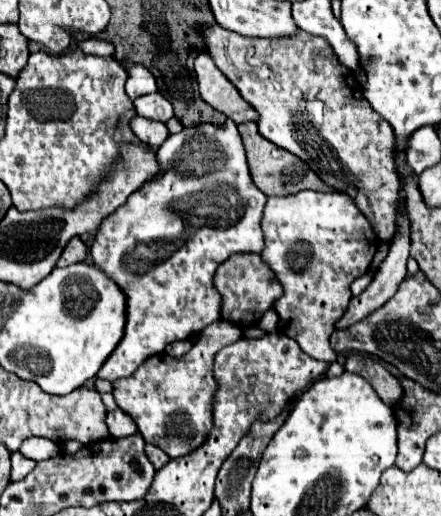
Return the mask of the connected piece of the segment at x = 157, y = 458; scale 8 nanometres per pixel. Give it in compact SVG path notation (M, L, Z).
M146 444L146 456L150 458L150 462L154 464L156 470L160 470L170 460L168 454L164 454L164 450L160 450L158 446L152 446L152 444Z

